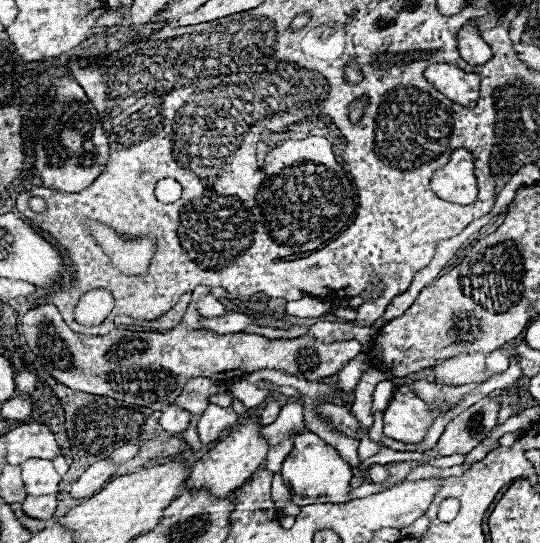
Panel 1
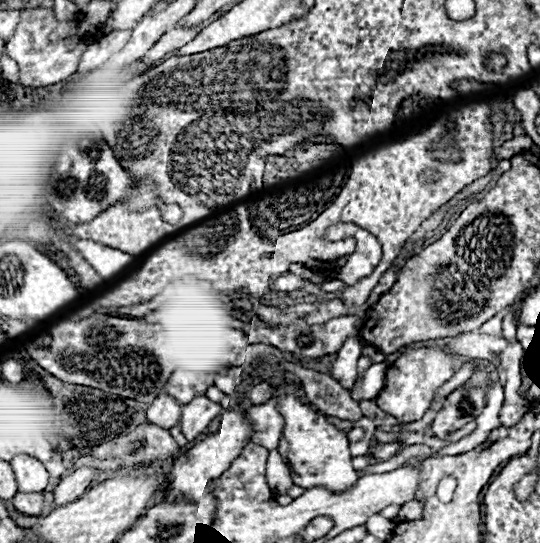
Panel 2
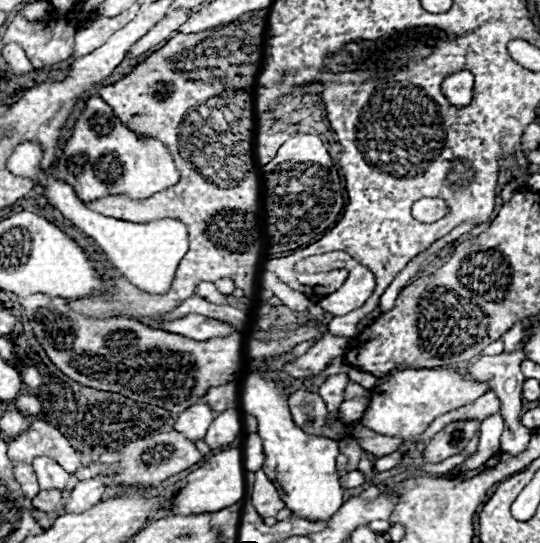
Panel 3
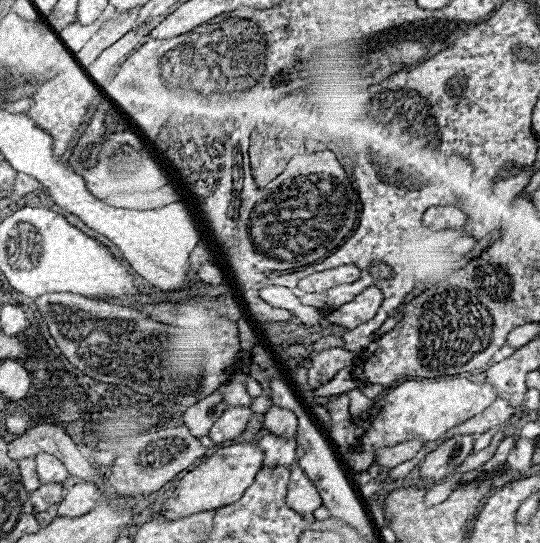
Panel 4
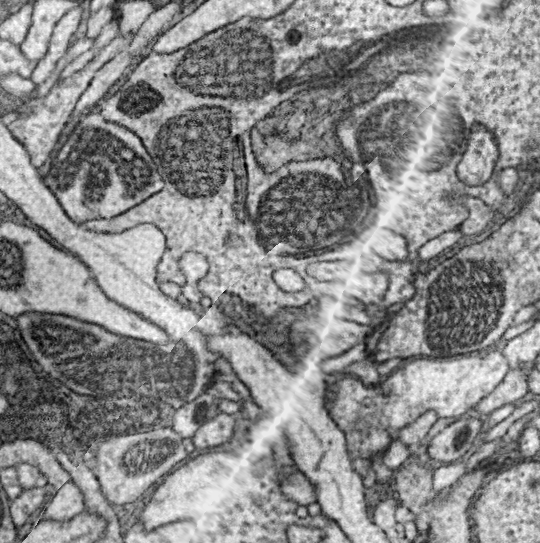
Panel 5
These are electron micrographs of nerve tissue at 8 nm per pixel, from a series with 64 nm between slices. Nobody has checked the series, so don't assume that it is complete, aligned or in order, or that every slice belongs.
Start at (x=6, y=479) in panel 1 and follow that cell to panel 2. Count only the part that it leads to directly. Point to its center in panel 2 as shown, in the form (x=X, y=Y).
(x=6, y=487)

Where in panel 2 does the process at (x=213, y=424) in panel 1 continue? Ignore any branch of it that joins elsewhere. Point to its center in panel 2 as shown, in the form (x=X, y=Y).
(x=196, y=417)

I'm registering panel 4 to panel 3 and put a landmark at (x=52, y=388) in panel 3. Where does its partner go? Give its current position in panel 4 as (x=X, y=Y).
(x=59, y=385)

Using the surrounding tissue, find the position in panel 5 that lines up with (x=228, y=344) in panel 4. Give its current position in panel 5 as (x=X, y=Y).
(x=212, y=348)

